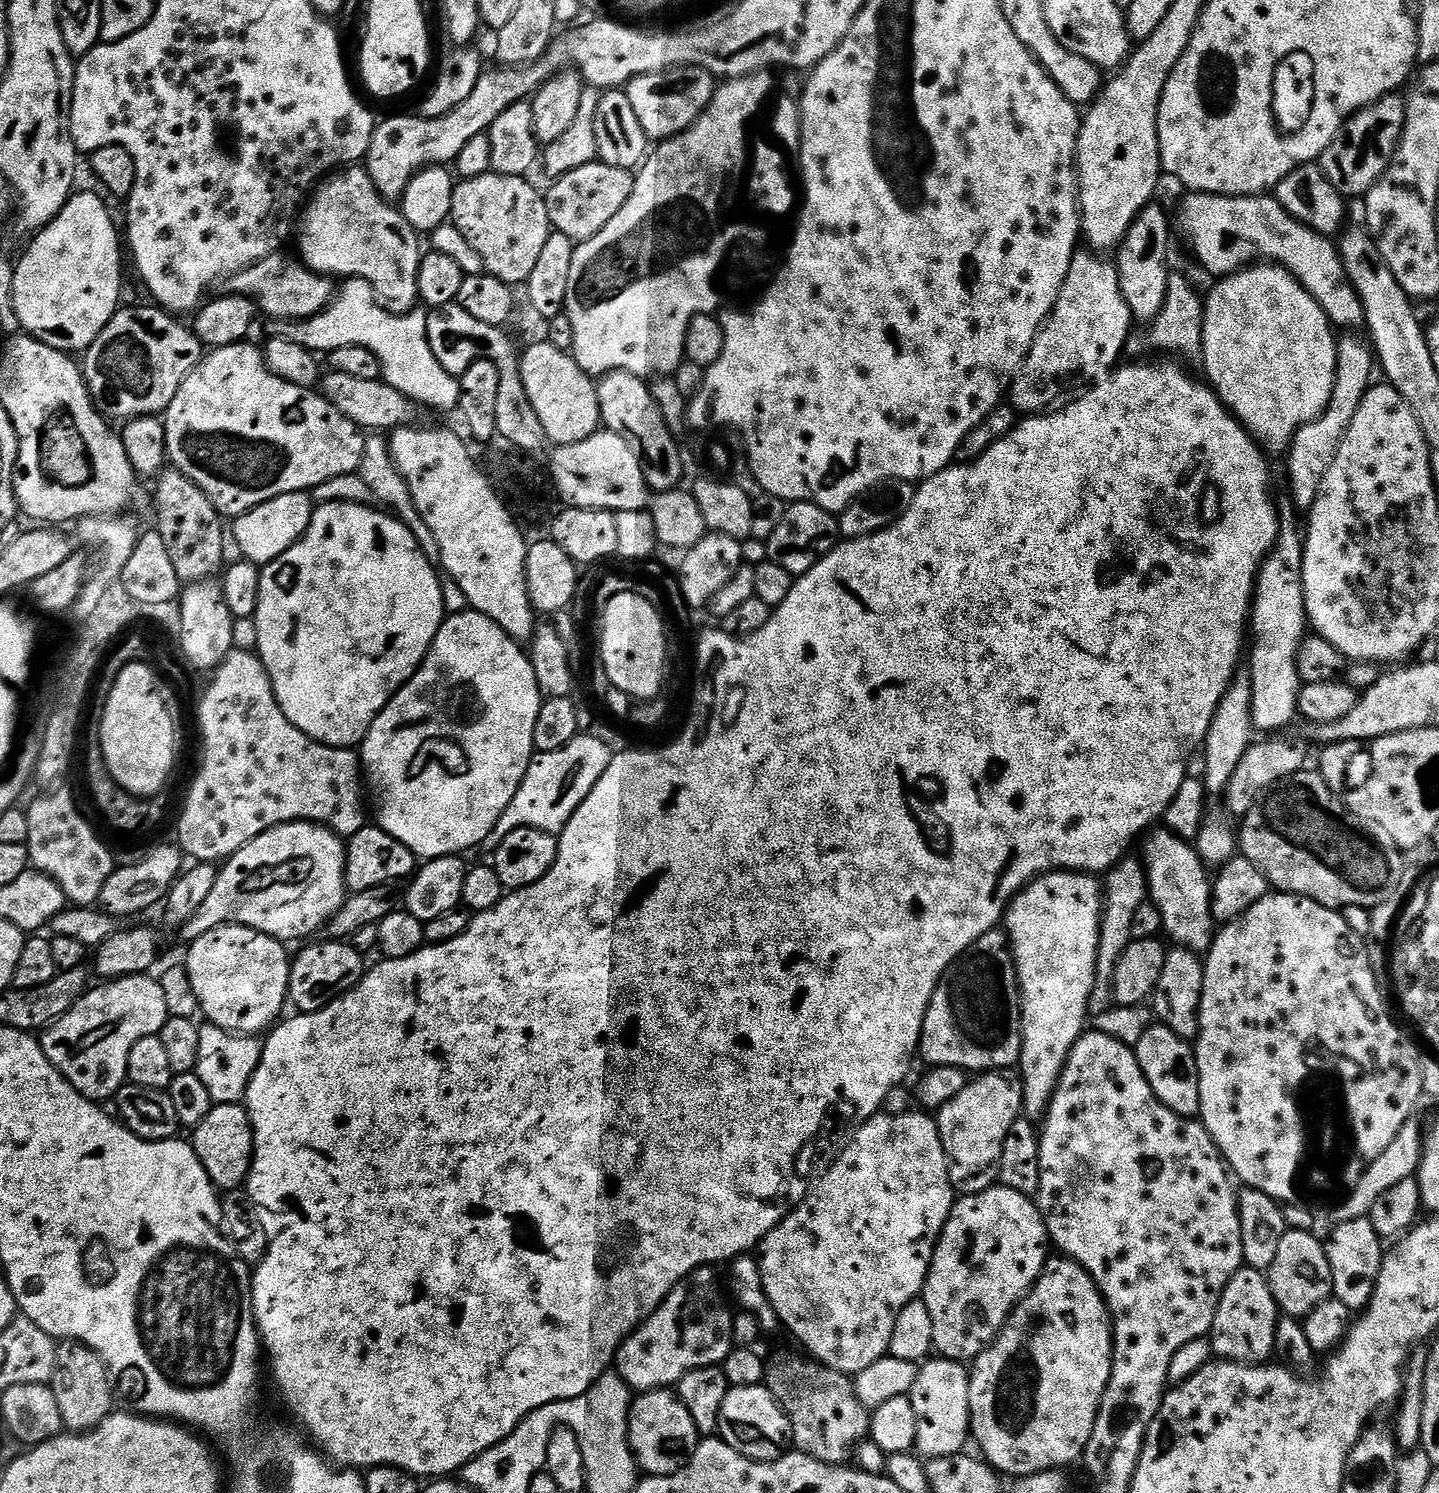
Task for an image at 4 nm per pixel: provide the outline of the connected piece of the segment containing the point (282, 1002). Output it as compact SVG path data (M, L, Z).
M223 924L210 930L187 945L186 967L190 986L193 987L199 1011L209 1024L216 1024L222 1030L235 1032L238 1036L256 1036L271 1029L281 1019L280 1011L286 1008L288 999L288 970L290 952L281 941L262 934L241 924Z

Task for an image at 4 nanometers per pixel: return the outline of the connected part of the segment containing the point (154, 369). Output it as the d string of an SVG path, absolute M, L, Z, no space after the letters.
M159 306L152 308L121 307L106 322L102 334L94 338L94 342L83 353L82 371L84 385L92 395L92 404L96 411L109 421L127 422L139 416L160 416L174 402L174 394L182 386L182 382L198 366L198 362L206 354L206 349L199 338L192 333L187 323L179 324L175 315L169 314Z

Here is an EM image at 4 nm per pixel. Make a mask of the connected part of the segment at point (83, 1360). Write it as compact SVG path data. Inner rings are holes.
M57 1343L50 1387L58 1402L58 1414L62 1414L65 1429L73 1433L79 1434L95 1428L113 1411L114 1385L109 1370L98 1353L85 1344Z

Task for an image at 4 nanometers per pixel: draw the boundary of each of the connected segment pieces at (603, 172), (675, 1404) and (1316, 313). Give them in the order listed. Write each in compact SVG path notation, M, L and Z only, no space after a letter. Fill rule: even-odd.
M593 162L586 166L578 166L578 170L570 170L564 176L555 177L544 196L544 205L549 225L555 231L566 234L574 242L588 240L626 206L626 198L632 193L634 176L629 169Z
M653 1390L637 1395L628 1409L628 1445L641 1473L669 1476L683 1468L698 1443L696 1423L672 1390Z
M1260 262L1255 266L1245 266L1238 272L1215 281L1216 284L1209 290L1208 296L1203 297L1204 302L1204 321L1202 322L1202 332L1200 338L1199 359L1204 360L1204 372L1207 383L1215 393L1217 399L1224 404L1225 408L1239 420L1240 424L1248 432L1253 440L1261 445L1273 444L1274 447L1283 449L1296 433L1297 428L1312 420L1318 420L1324 415L1328 408L1329 401L1332 400L1332 389L1336 382L1336 345L1337 341L1332 340L1333 329L1330 327L1328 316L1321 310L1316 302L1310 298L1309 294L1297 283L1295 279L1285 271L1271 262Z

